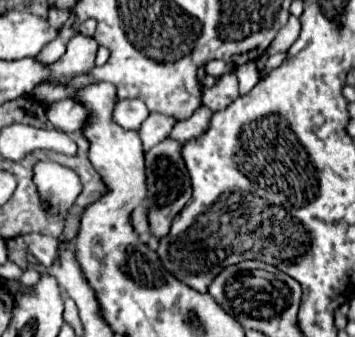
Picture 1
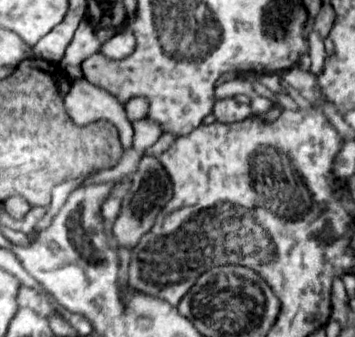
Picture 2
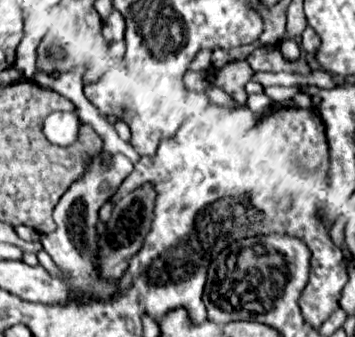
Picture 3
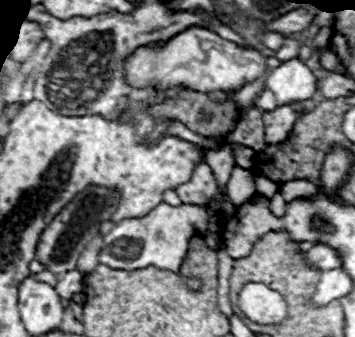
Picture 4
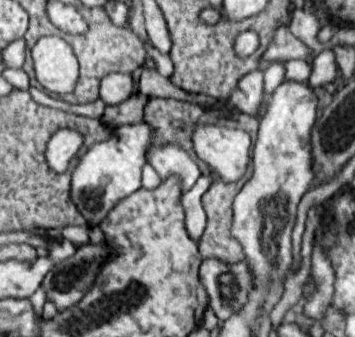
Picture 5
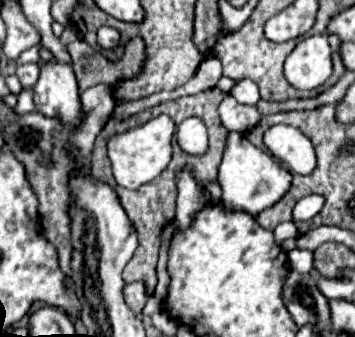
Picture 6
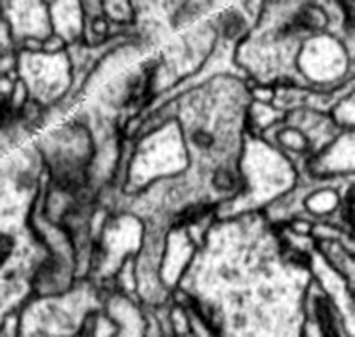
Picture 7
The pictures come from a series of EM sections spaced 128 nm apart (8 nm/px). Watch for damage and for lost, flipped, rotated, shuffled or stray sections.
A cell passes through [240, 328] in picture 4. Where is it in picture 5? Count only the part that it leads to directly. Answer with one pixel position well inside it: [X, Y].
[16, 78]

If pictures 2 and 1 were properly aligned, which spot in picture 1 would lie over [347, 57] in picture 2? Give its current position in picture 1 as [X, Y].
[321, 25]

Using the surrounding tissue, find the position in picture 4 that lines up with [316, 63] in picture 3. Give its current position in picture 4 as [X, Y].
[309, 57]

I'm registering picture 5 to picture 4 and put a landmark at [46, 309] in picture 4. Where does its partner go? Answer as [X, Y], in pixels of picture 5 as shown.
[15, 272]

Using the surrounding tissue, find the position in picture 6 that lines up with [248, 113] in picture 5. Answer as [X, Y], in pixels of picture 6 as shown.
[106, 113]

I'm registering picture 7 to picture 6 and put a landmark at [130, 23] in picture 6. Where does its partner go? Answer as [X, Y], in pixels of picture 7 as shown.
[124, 27]

